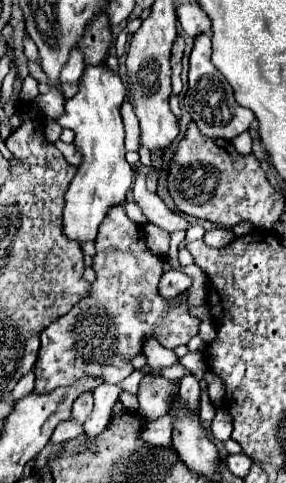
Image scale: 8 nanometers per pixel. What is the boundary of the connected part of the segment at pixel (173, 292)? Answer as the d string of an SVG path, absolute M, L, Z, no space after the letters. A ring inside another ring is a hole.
M168 271L162 275L160 283L158 283L158 293L164 297L164 299L170 299L170 297L176 297L178 293L182 293L184 289L188 289L192 283L192 279L180 271Z

